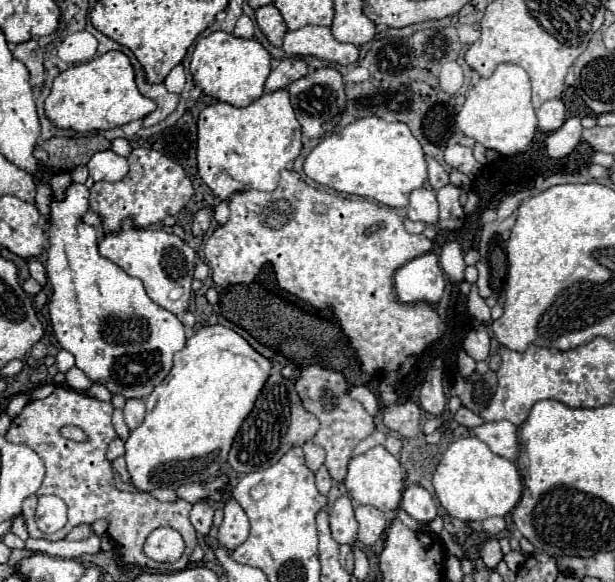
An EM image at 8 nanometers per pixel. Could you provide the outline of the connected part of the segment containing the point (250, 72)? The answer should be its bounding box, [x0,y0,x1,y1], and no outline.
[190,31,272,107]

